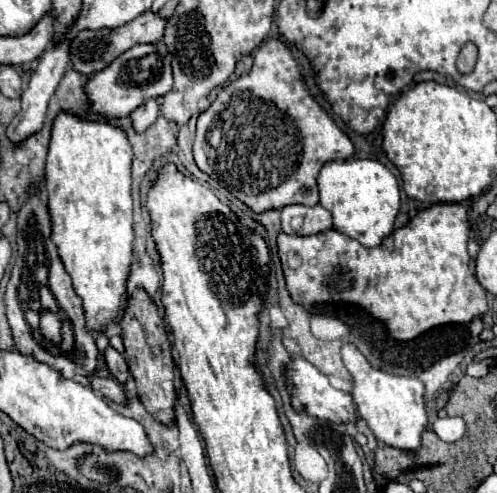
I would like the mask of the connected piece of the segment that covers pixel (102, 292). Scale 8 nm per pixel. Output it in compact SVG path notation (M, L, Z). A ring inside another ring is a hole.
M60 113L46 159L46 193L52 241L84 303L86 329L104 333L122 315L132 257L132 147L122 129Z

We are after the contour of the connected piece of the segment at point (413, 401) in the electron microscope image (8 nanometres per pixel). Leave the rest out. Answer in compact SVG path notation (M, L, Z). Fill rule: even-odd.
M354 345L342 347L342 359L354 377L352 397L356 401L358 413L368 423L374 437L378 441L382 441L382 445L386 445L386 447L396 447L396 449L410 451L410 453L418 451L422 433L428 427L428 413L426 413L422 381L412 379L412 377L398 377L398 375L388 375L384 371L376 371Z

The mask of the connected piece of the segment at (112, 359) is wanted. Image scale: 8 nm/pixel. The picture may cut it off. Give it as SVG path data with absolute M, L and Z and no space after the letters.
M108 347L104 355L106 355L106 363L108 363L108 367L110 367L112 377L114 377L118 383L126 383L128 377L130 377L130 373L128 373L128 365L126 365L126 359L124 359L114 347Z

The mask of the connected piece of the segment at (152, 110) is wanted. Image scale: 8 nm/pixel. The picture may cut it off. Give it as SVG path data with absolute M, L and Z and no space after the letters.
M150 99L148 103L144 103L136 111L132 111L130 119L132 119L132 129L136 133L146 131L158 119L158 103L154 99Z

